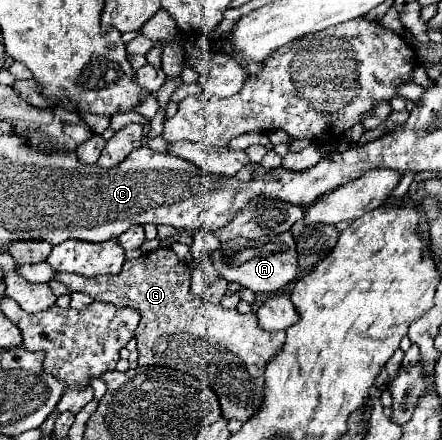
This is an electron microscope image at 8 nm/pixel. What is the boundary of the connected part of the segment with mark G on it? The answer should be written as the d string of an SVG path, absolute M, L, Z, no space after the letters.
M161 247L149 257L139 257L133 261L125 261L123 271L119 275L100 275L87 278L83 275L63 275L57 273L57 279L65 283L73 291L83 291L97 301L112 303L118 307L133 307L141 313L139 327L135 331L137 339L137 351L139 351L139 365L163 365L171 369L179 369L183 373L189 373L219 397L221 405L221 415L229 419L237 419L245 423L251 419L259 407L263 405L263 387L265 387L265 365L281 351L285 343L285 333L267 333L257 325L257 315L255 313L245 313L241 315L237 309L225 309L221 305L207 303L195 295L189 293L191 287L191 271L189 265L183 263L169 247Z

